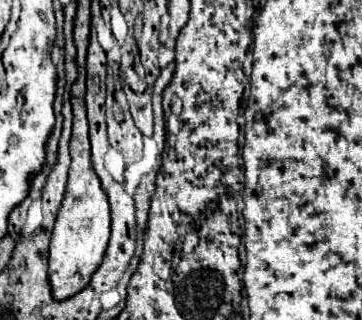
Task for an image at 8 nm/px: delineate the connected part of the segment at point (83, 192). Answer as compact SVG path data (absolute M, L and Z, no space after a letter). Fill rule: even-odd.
M77 17L75 19L75 47L77 47L77 67L79 79L73 85L71 101L73 101L73 137L71 137L71 169L69 169L69 183L65 191L63 205L59 209L51 247L49 247L49 283L55 301L65 301L79 291L83 291L89 283L93 273L99 269L111 235L111 213L109 201L105 191L101 189L99 177L91 165L91 149L89 149L89 135L87 135L87 115L85 115L85 65L87 65L87 49L89 49L89 25L91 17Z

